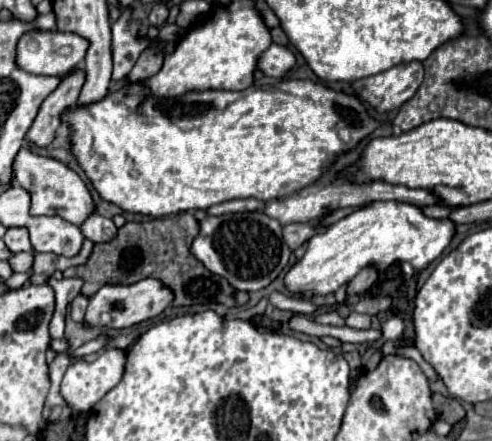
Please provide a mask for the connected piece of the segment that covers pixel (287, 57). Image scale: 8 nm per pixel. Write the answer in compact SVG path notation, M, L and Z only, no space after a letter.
M271 44L259 58L257 58L257 68L269 76L269 78L281 78L285 76L295 64L295 56L287 46Z

